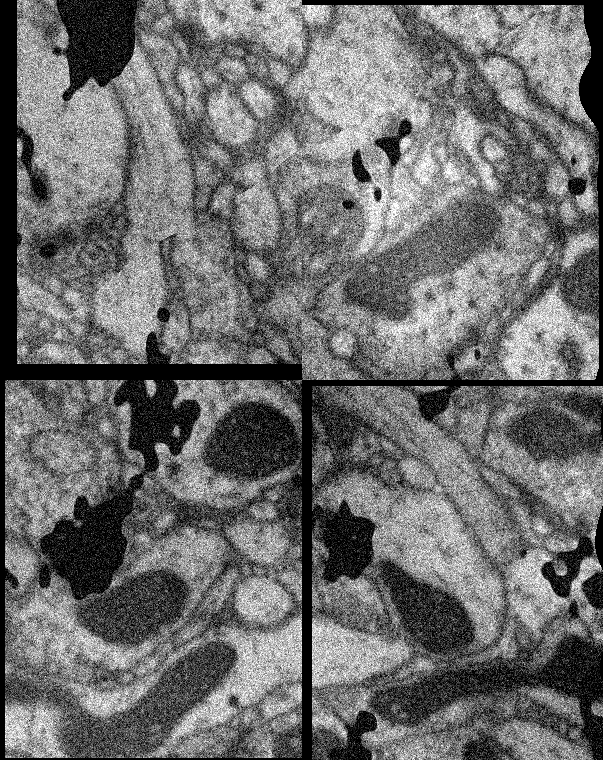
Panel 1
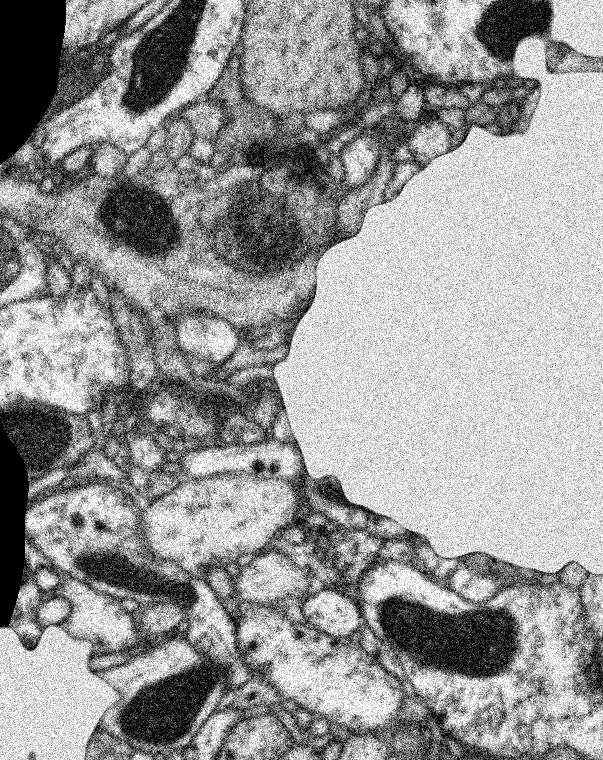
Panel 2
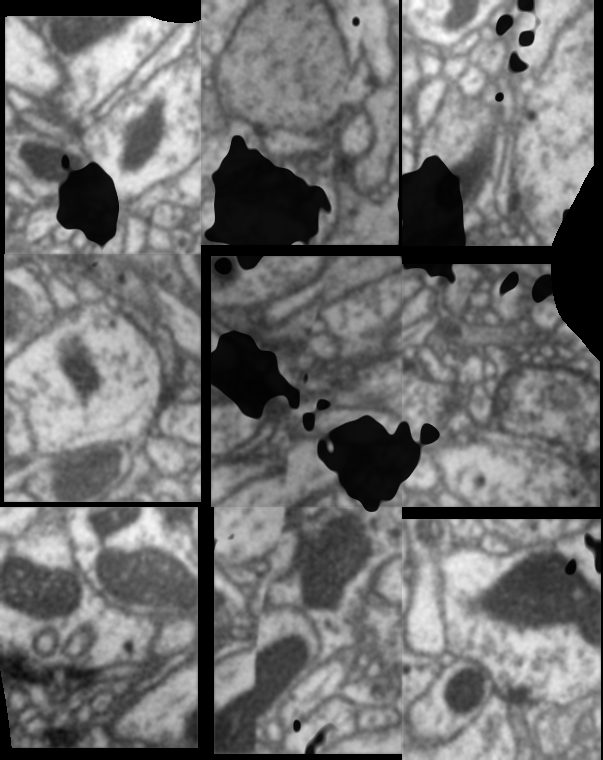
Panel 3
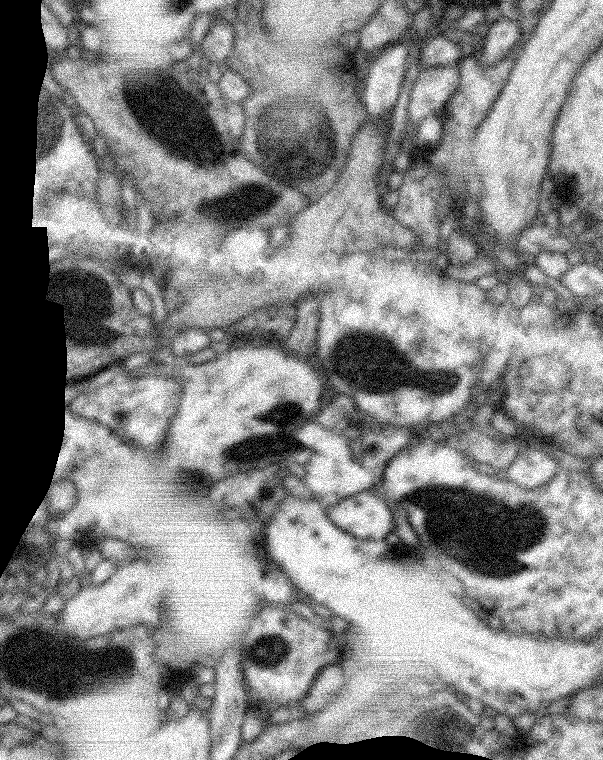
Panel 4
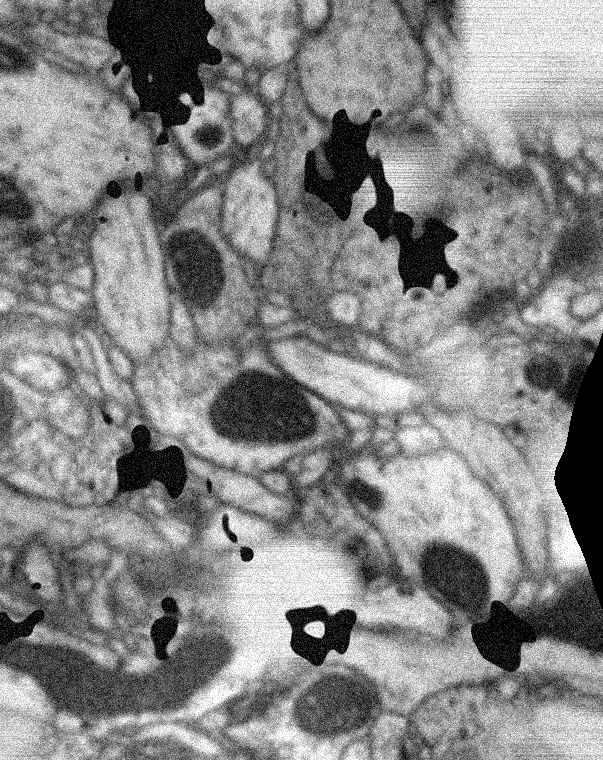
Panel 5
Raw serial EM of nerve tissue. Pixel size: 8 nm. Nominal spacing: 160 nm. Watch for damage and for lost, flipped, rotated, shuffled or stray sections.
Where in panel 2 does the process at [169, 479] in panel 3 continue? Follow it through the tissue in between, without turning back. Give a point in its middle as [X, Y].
[154, 484]

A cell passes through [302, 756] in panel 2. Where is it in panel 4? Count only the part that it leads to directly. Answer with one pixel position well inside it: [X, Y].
[330, 681]

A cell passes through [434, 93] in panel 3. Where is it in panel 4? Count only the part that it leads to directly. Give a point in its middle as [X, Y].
[438, 51]

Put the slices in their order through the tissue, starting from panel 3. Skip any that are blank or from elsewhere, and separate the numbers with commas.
3, 2, 4, 1, 5

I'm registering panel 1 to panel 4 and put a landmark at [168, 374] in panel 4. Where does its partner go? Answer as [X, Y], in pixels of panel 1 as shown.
[461, 490]

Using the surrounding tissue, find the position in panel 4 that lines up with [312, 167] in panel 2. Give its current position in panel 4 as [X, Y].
[343, 80]

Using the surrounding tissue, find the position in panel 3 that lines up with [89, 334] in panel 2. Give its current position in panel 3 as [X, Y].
[118, 364]

